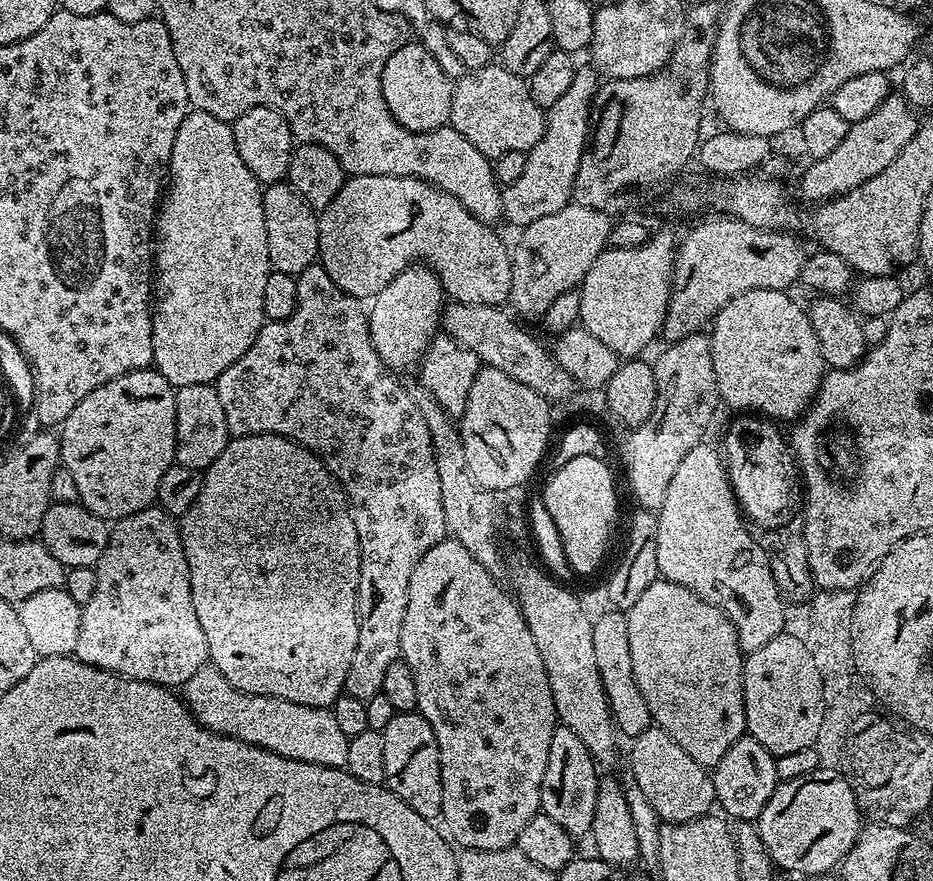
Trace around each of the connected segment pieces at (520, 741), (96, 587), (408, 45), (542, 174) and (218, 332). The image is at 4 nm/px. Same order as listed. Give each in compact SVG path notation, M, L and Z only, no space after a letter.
M447 527L437 531L432 544L425 547L419 559L413 563L407 579L406 602L402 604L398 626L396 627L396 652L406 658L406 666L410 666L410 678L414 678L415 708L422 718L430 722L430 730L434 734L434 742L438 746L438 791L440 807L439 823L451 836L460 836L460 846L472 848L473 853L493 852L513 847L521 839L530 822L538 815L538 786L542 778L542 766L546 762L546 750L550 742L550 734L557 727L558 717L552 704L552 695L546 682L546 674L542 670L542 662L538 662L538 654L530 642L530 634L518 614L514 610L514 602L500 585L496 571L490 570L481 563L478 555L468 547L460 536Z
M149 502L141 508L130 510L126 514L118 514L111 517L104 524L104 534L102 539L100 539L100 546L92 556L88 566L91 573L93 573L92 591L85 597L84 601L76 603L75 626L73 628L72 638L68 641L68 647L66 649L69 656L72 656L76 660L81 660L83 664L100 668L104 672L115 672L118 676L129 676L131 680L145 680L147 684L157 686L171 686L176 684L186 674L190 674L190 670L194 670L194 666L198 666L205 659L202 634L200 633L200 627L196 621L196 615L192 609L190 594L188 593L188 571L186 570L186 562L184 561L182 542L178 538L176 513L162 507L158 503Z
M416 34L413 40L404 40L395 45L384 67L384 89L400 114L412 124L431 126L443 124L452 115L452 99L457 77L438 58L434 46L423 35Z
M577 90L566 94L566 98L562 98L562 102L558 102L558 106L547 109L544 123L541 125L539 135L527 145L528 153L526 154L526 170L522 170L522 174L511 177L507 181L500 198L500 214L501 219L512 230L525 228L530 222L534 222L538 218L542 218L542 214L550 214L550 210L558 210L569 199L570 193L573 191L573 180L576 176L576 168L579 166L581 153L586 148L586 137L590 132L590 124L588 128L588 112L584 109L583 91Z
M197 110L189 111L184 120L180 123L177 141L174 142L174 155L171 159L169 168L168 189L166 192L166 201L161 205L157 217L157 263L158 263L158 319L160 321L160 359L163 367L166 369L169 377L180 380L209 380L215 381L225 370L228 369L238 358L242 358L242 354L246 354L246 350L250 350L250 346L260 337L262 330L268 327L270 323L270 313L268 310L268 287L270 286L270 278L272 277L273 266L271 264L269 249L269 226L266 223L265 203L263 201L263 191L260 189L260 183L245 164L241 154L239 153L237 143L234 139L233 127L225 120L220 120L214 115Z

